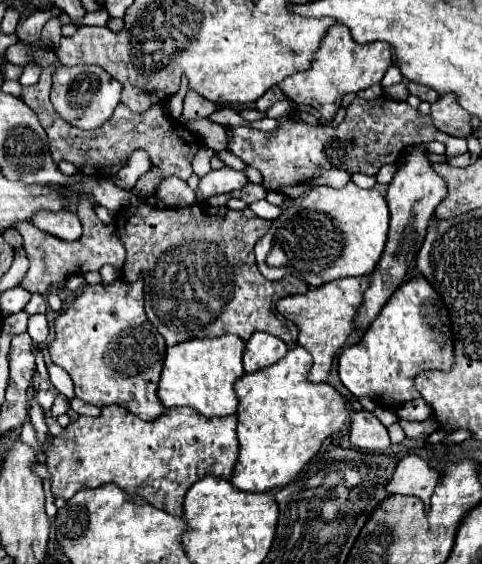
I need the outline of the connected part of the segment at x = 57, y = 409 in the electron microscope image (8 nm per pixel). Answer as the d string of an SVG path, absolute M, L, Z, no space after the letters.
M58 393L55 396L55 400L51 408L52 417L54 417L54 419L57 419L58 416L66 413L68 408L69 408L68 399L64 395Z

